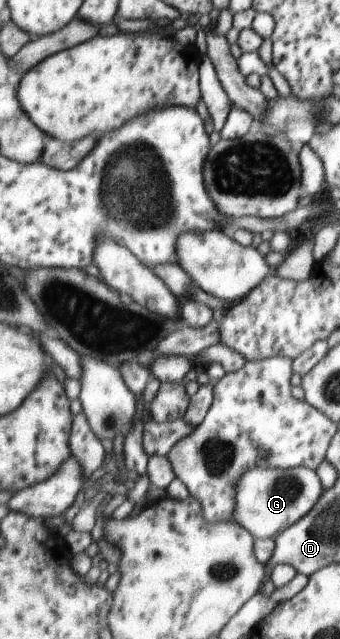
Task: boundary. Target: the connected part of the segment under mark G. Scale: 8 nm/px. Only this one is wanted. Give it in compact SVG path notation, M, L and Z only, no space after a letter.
M251 467L243 471L235 485L235 509L232 520L244 527L254 539L274 539L301 519L321 497L323 485L316 471L307 467L279 470L277 467Z

